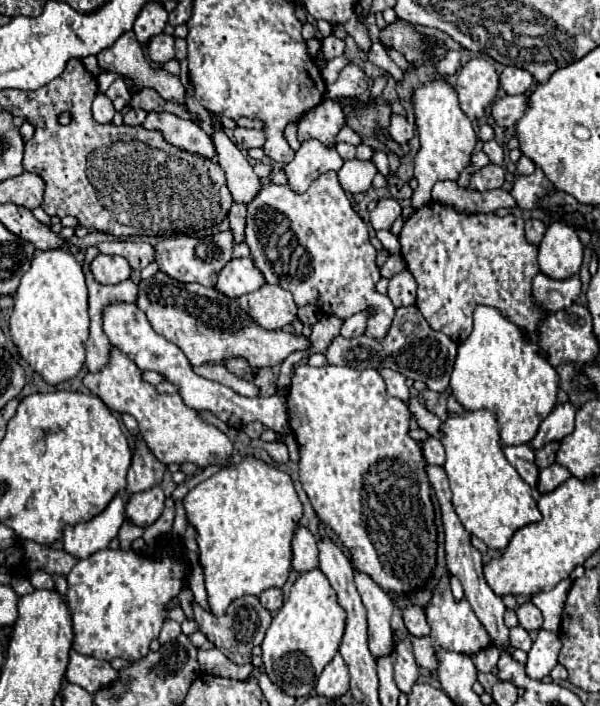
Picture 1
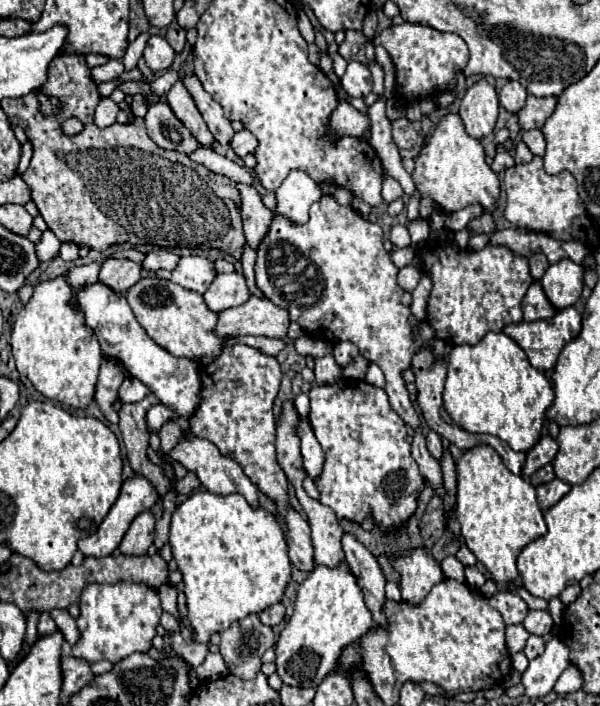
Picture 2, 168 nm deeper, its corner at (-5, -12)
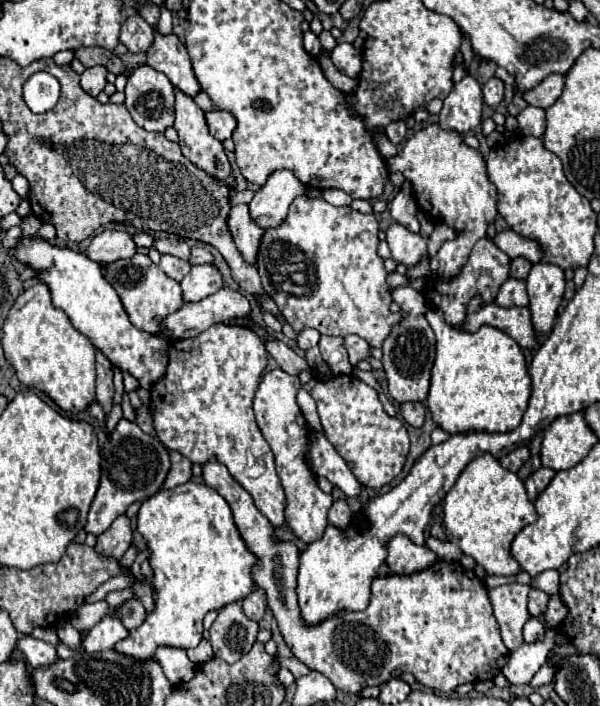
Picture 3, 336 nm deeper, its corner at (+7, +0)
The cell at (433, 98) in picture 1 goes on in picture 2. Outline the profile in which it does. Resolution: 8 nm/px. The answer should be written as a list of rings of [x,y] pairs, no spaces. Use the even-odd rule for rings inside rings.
[[[444,114],[436,126],[434,138],[420,150],[414,170],[414,184],[420,194],[432,198],[440,210],[456,212],[472,202],[480,202],[484,210],[494,210],[500,196],[500,180],[484,162],[484,148],[480,140],[468,136],[458,114]]]

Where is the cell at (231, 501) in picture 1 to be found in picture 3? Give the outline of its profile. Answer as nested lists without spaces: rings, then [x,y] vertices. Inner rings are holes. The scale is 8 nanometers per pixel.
[[[186,482],[146,498],[138,510],[136,530],[148,544],[154,610],[138,628],[114,644],[114,650],[134,660],[154,660],[158,646],[196,648],[202,640],[202,618],[210,610],[244,600],[254,582],[250,570],[256,556],[246,548],[232,520],[228,502],[210,486]]]

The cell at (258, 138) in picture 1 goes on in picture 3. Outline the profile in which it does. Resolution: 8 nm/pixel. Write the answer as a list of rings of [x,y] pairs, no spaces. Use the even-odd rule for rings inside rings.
[[[222,110],[206,112],[206,122],[208,122],[210,134],[220,142],[232,138],[232,132],[236,128],[236,118],[230,112],[222,112]]]

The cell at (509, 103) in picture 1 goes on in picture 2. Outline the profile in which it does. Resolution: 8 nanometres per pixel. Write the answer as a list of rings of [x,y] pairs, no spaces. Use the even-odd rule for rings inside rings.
[[[528,96],[526,106],[516,114],[518,116],[518,124],[522,130],[534,130],[540,128],[546,118],[554,112],[556,106],[556,98],[536,98],[536,96]]]

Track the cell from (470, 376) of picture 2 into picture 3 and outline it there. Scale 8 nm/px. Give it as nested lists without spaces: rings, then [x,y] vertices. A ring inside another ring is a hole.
[[[430,308],[426,318],[436,334],[436,360],[426,400],[432,420],[448,434],[514,430],[530,398],[530,376],[522,348],[494,326],[482,326],[472,334],[452,328],[444,316],[440,316],[438,308]]]

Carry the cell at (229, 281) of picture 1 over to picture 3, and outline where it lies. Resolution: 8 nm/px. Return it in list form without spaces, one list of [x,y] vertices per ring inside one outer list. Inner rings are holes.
[[[200,264],[192,266],[192,270],[182,278],[180,286],[184,302],[198,302],[224,288],[224,282],[220,270],[214,264]]]

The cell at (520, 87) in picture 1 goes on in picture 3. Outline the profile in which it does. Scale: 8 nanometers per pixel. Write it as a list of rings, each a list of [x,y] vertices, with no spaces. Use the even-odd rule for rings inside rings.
[[[490,78],[484,86],[482,86],[482,92],[484,92],[484,102],[490,106],[490,108],[496,108],[502,98],[504,98],[504,82],[500,78]]]

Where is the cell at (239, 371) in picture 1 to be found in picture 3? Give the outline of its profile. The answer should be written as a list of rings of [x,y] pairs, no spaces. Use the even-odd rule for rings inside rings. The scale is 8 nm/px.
[[[214,324],[200,332],[200,336],[174,340],[168,344],[168,366],[166,374],[152,384],[150,388],[150,412],[154,418],[156,436],[168,450],[180,452],[194,464],[206,464],[208,460],[218,460],[228,468],[232,478],[252,496],[256,508],[270,520],[272,526],[280,526],[286,522],[284,508],[286,498],[282,484],[276,474],[274,454],[264,440],[254,412],[252,412],[252,398],[258,388],[258,382],[266,368],[266,348],[246,326],[232,326],[232,324]]]

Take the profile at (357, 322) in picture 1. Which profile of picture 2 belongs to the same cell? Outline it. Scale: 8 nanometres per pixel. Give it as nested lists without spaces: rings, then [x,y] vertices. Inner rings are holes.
[[[338,342],[336,346],[334,346],[334,360],[340,364],[340,366],[344,366],[344,364],[348,364],[352,358],[356,358],[358,356],[358,348],[352,344],[352,342]]]

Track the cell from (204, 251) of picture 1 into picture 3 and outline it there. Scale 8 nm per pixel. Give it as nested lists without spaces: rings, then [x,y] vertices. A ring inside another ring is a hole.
[[[164,254],[162,258],[160,258],[160,270],[166,274],[166,276],[170,276],[172,280],[176,280],[176,282],[180,282],[188,272],[190,272],[190,262],[186,262],[186,260],[180,260],[180,258],[176,258],[176,256],[170,256],[170,254]]]

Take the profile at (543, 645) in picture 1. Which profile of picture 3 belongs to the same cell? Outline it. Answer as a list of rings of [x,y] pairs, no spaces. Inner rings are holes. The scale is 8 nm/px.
[[[548,630],[546,640],[534,644],[522,644],[508,656],[508,664],[502,668],[502,674],[512,684],[528,684],[540,666],[546,662],[548,652],[554,648],[554,630]]]

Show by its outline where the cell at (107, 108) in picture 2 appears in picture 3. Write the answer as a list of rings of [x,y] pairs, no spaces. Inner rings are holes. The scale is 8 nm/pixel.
[[[100,64],[92,66],[92,68],[86,68],[80,84],[90,96],[98,96],[98,92],[102,92],[104,86],[106,86],[106,74],[108,74],[108,70]]]

